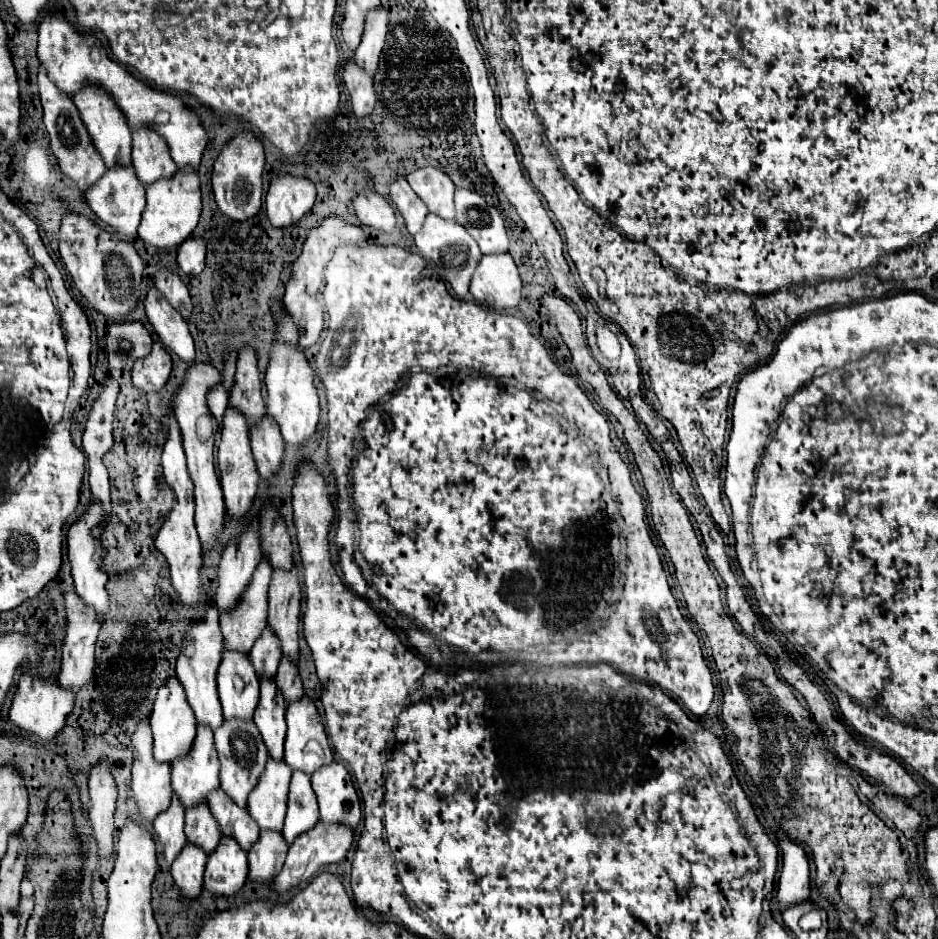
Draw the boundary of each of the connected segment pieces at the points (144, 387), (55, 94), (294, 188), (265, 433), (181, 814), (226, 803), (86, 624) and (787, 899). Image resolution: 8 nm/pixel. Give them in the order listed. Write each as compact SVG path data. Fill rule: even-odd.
M155 343L147 357L133 365L133 385L141 391L159 391L171 375L171 355L161 343Z
M41 67L39 69L39 97L41 97L41 105L43 105L43 121L45 121L45 127L47 127L47 133L51 137L51 149L53 149L53 155L59 159L59 165L61 165L61 171L71 177L81 191L85 191L89 185L93 185L105 171L105 163L103 163L103 157L97 153L87 129L85 129L85 123L81 121L79 117L79 109L75 107L71 95L63 93L49 77L47 77L47 71Z
M279 173L271 179L265 199L269 221L275 227L287 227L301 219L315 203L315 185L307 177Z
M265 415L249 431L251 431L251 449L257 461L259 475L263 479L271 479L279 471L281 455L285 447L279 425L269 415Z
M173 793L171 805L167 811L159 813L153 821L153 831L163 845L163 855L167 863L173 863L183 845L187 843L187 837L183 833L183 823L185 823L185 809L179 801L179 797Z
M219 787L215 791L209 793L209 809L213 811L215 819L221 825L221 831L225 835L231 835L239 841L239 845L249 851L249 845L253 841L257 841L259 837L259 827L253 821L253 817L249 815L247 807L239 807L237 803L233 803L233 799Z
M65 593L65 609L67 609L67 633L63 639L63 663L61 663L61 673L59 673L59 683L65 689L71 689L77 693L85 683L89 683L93 667L95 667L95 641L97 633L101 627L101 617L83 603L83 599L77 593Z
M779 839L779 847L783 853L783 867L779 875L779 907L781 911L797 901L805 901L809 897L809 859L799 841Z

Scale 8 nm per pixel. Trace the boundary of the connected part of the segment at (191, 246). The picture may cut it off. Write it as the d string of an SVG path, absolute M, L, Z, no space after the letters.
M195 237L185 239L177 251L177 263L181 271L195 271L195 275L201 273L205 267L205 253L207 247L203 239L195 239Z

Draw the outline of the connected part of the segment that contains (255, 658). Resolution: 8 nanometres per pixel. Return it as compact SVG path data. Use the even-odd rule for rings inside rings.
M265 627L261 631L261 637L255 641L253 649L249 651L249 657L253 661L253 667L257 669L257 675L273 677L277 673L277 665L281 661L281 643L277 639L277 633L273 633L273 629Z

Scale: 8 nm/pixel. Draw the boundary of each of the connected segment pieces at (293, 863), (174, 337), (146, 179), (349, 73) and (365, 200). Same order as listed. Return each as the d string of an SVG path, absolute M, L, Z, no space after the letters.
M317 821L317 825L305 833L301 833L289 847L289 853L285 857L285 863L281 867L281 871L275 875L275 891L279 895L289 893L293 887L297 887L299 883L309 881L311 877L315 877L325 865L337 863L339 859L343 859L349 851L353 843L353 829L349 825L343 823L323 823Z
M151 285L145 295L145 311L155 333L161 337L161 343L179 359L193 363L195 349L187 321L171 307L171 303L163 297L161 291L157 291L155 285Z
M139 127L133 133L133 167L145 185L161 177L171 177L177 169L167 141L149 127Z
M347 59L343 67L343 79L349 89L355 115L369 115L377 103L377 93L373 89L373 79L369 77L369 73L365 73L365 69L355 63L355 59Z
M363 189L355 199L353 207L357 213L357 219L365 227L373 227L385 233L391 233L395 229L395 211L389 205L389 201L379 195L373 189Z

